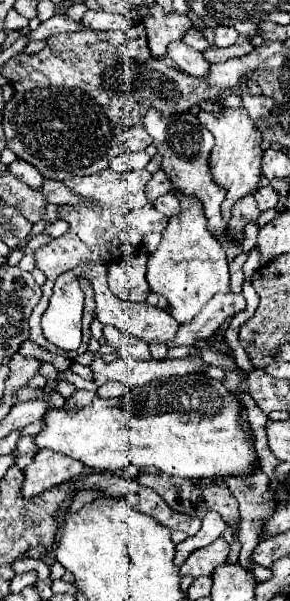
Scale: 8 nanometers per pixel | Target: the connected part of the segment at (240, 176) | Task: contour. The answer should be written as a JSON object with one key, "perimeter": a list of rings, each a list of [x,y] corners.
{"perimeter":[[[245,107],[225,109],[221,115],[201,111],[197,117],[215,137],[215,145],[213,145],[213,151],[211,151],[211,173],[213,173],[215,183],[219,183],[221,187],[227,189],[227,199],[223,201],[225,203],[223,215],[225,215],[225,221],[229,221],[233,205],[239,199],[243,199],[245,195],[249,195],[253,189],[259,187],[261,155],[263,155],[261,131],[257,129],[255,123],[251,123]]]}

